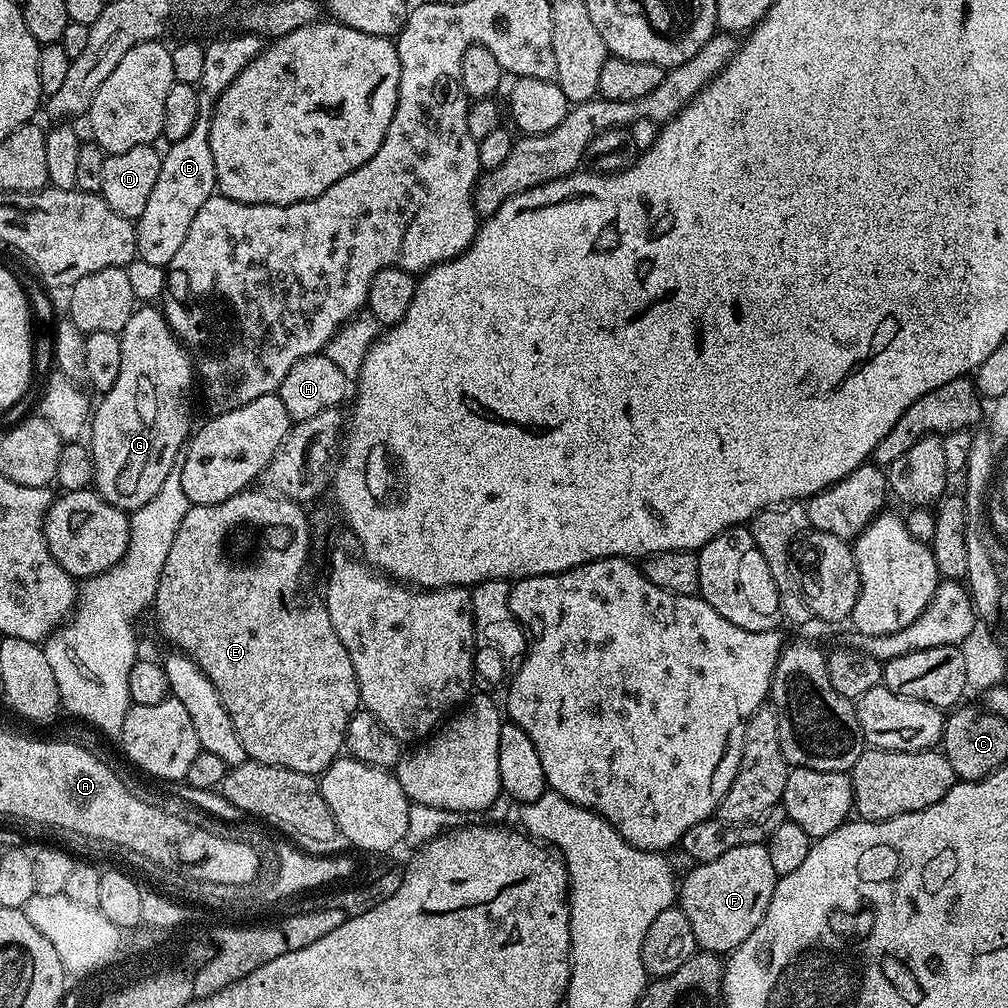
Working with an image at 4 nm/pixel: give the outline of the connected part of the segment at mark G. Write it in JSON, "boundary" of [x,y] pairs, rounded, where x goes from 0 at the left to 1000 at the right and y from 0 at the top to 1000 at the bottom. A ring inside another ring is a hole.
{"boundary":[[[136,305],[129,319],[117,330],[121,343],[121,363],[117,366],[117,376],[107,389],[98,394],[99,402],[94,402],[89,413],[89,443],[93,458],[93,487],[114,504],[121,504],[130,510],[140,504],[157,486],[161,478],[172,471],[181,445],[191,428],[190,405],[187,402],[187,388],[192,385],[192,357],[186,345],[180,341],[171,324],[165,319],[158,305]]]}

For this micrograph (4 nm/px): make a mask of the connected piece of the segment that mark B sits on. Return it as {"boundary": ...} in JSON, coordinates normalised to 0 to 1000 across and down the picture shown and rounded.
{"boundary":[[[241,30],[235,32],[235,36],[218,36],[215,40],[205,41],[203,67],[196,84],[198,92],[196,121],[192,121],[192,129],[188,129],[188,133],[185,133],[185,137],[172,139],[166,144],[167,152],[164,150],[160,154],[157,177],[153,180],[153,189],[145,200],[145,208],[141,208],[139,215],[133,219],[136,255],[140,259],[143,257],[151,266],[166,267],[167,261],[173,256],[173,252],[177,252],[177,247],[181,244],[181,239],[184,238],[185,231],[188,228],[188,220],[192,220],[192,215],[196,212],[196,207],[215,189],[212,153],[208,150],[210,108],[214,105],[214,98],[222,91],[222,86],[260,50],[259,37]]]}

